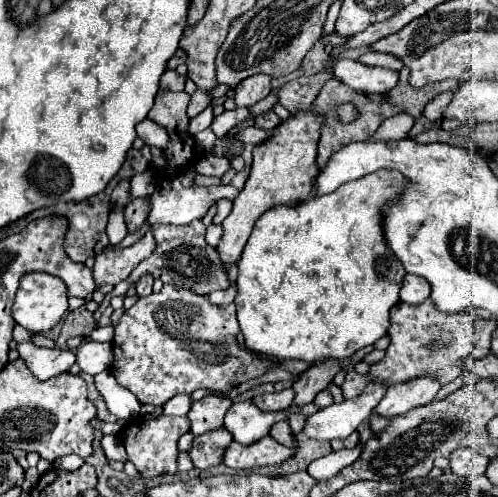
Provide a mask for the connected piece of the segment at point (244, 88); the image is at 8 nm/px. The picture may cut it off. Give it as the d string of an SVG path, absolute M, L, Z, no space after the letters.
M254 75L250 79L244 79L234 89L236 107L252 107L254 103L262 101L264 97L268 97L268 93L272 91L270 79L272 79L270 75Z

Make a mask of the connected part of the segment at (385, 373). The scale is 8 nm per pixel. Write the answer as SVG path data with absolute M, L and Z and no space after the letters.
M426 299L420 305L406 305L406 303L394 305L390 311L390 327L388 327L390 344L384 359L374 363L368 375L350 371L342 385L342 395L346 399L358 397L372 381L382 383L386 388L398 383L406 383L410 379L418 379L418 377L434 377L438 379L440 385L454 381L464 373L464 361L472 355L478 343L480 333L476 331L474 325L476 325L476 315L440 313L434 307L432 299Z

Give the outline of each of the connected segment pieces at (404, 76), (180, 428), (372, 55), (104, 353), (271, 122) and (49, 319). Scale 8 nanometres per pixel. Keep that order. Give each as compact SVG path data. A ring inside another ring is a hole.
M404 67L404 69L400 71L400 81L398 81L398 85L388 93L388 101L390 101L392 105L400 107L404 113L408 113L408 115L412 115L412 117L422 115L424 105L426 105L432 97L436 97L438 93L448 91L448 89L452 89L452 91L458 89L458 83L452 81L452 79L444 79L444 81L438 81L438 83L432 83L432 85L428 83L428 85L422 87L422 89L414 89L414 87L410 87L410 83L408 83L408 75L410 75L410 71Z
M160 415L156 419L138 419L126 423L118 433L118 439L124 443L128 451L128 461L136 465L142 477L156 477L162 473L176 473L176 453L178 453L178 439L182 433L190 429L188 417L166 417Z
M368 51L360 57L360 61L364 65L372 65L372 67L386 67L392 71L400 71L402 69L402 61L398 61L394 55L388 53L376 53L376 51Z
M88 339L76 349L76 363L88 375L98 375L102 371L108 371L112 361L114 361L112 343L96 343Z
M266 111L264 115L258 115L254 119L254 127L260 127L260 129L274 129L278 123L280 123L280 119L274 111Z
M28 273L20 279L12 317L32 333L52 329L68 309L66 285L48 273Z

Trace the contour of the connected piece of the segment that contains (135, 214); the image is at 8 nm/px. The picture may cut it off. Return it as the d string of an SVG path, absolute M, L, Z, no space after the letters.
M134 199L134 201L126 207L124 215L126 215L126 225L128 225L128 231L130 231L130 233L138 231L138 229L144 225L146 215L148 215L148 209L150 209L150 207L148 207L146 199Z

